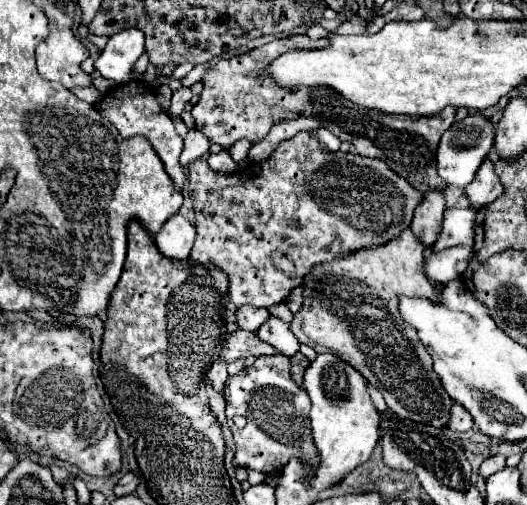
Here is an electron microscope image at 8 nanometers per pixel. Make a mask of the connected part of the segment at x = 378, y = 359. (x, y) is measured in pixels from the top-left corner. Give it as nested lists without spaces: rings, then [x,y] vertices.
[[[408,228],[404,234],[400,234],[400,238],[396,238],[396,242],[390,242],[388,246],[378,246],[376,250],[358,250],[356,254],[350,254],[350,258],[336,258],[336,262],[316,266],[316,270],[312,270],[312,274],[308,274],[304,280],[304,304],[302,310],[294,316],[290,328],[300,344],[312,346],[316,352],[336,354],[354,366],[370,384],[382,392],[388,408],[392,408],[396,416],[418,424],[444,428],[450,420],[452,398],[448,398],[440,376],[432,370],[432,358],[426,352],[426,346],[420,342],[416,330],[404,318],[400,318],[398,310],[400,296],[440,302],[436,288],[422,274],[422,260],[424,248],[420,242],[416,242],[416,236]]]

